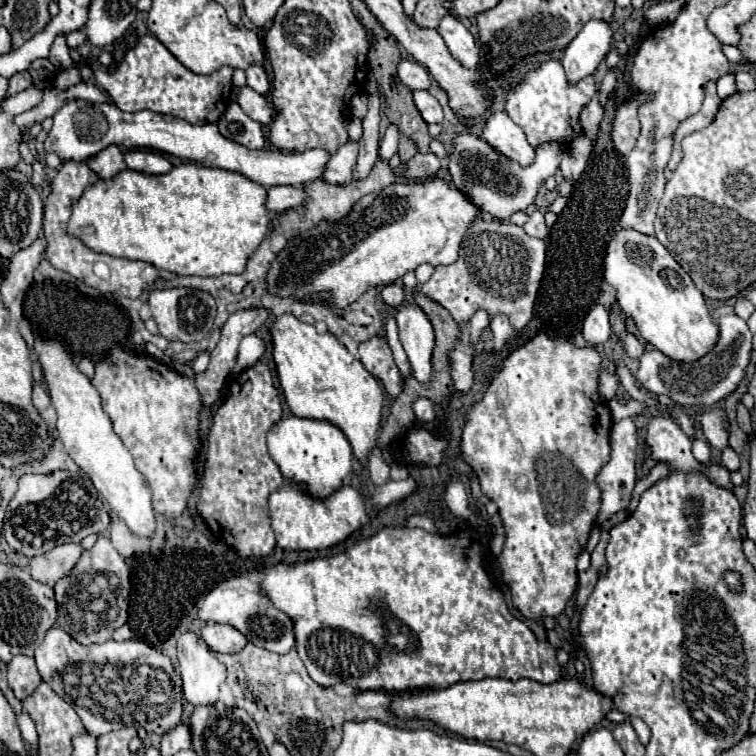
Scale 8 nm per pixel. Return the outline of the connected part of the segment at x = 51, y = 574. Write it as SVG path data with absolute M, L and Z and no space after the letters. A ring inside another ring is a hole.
M65 544L55 546L53 550L31 558L31 576L37 582L43 582L47 586L55 586L57 580L67 576L71 568L77 564L83 548L81 544Z

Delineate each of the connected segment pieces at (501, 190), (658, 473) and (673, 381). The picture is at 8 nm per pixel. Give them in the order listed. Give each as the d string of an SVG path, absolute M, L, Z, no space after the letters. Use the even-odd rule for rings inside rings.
M461 132L453 138L453 148L449 154L449 174L453 186L461 190L461 194L465 194L481 210L481 214L489 214L495 220L505 220L511 214L525 210L535 202L535 196L543 182L549 176L555 176L555 172L559 170L561 156L563 146L557 142L547 142L535 148L535 160L531 166L521 166L519 162L497 154L493 146L489 146L483 138L475 136L473 132Z
M657 464L657 466L653 466L637 484L635 484L635 490L633 490L633 498L631 498L631 504L629 504L629 508L627 508L627 514L631 514L635 508L637 508L637 502L639 502L639 496L649 488L649 486L653 486L657 480L661 480L663 476L667 474L667 466L661 466L661 464Z
M737 314L721 316L717 318L717 324L719 324L719 342L705 358L687 364L687 362L669 360L659 350L645 350L643 356L639 358L639 370L635 378L651 394L655 396L667 394L679 406L713 406L719 400L727 398L745 376L745 368L749 364L749 352L751 352L751 332L747 328L747 322Z

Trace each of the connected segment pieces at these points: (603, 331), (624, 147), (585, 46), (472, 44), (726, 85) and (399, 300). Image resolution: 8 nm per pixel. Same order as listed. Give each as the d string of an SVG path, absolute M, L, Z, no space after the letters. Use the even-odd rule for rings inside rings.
M597 304L583 322L583 336L591 346L601 346L611 338L609 326L609 312L605 306Z
M643 94L633 96L627 104L621 104L617 110L617 116L613 122L613 144L615 144L615 150L621 152L623 156L627 156L637 142L637 136L641 130L639 118L637 118L637 106L643 100L647 100L647 96Z
M591 20L571 40L563 52L563 68L569 82L577 82L595 72L613 44L613 24L605 20Z
M445 16L439 24L439 34L443 36L449 52L469 70L477 70L479 66L479 54L481 48L477 44L477 40L473 38L473 34L453 16Z
M731 72L725 74L723 78L719 78L719 82L717 82L717 94L719 94L719 98L727 98L727 96L731 96L735 92L737 92L737 88L735 88L735 76Z
M393 282L393 284L385 286L385 288L381 288L381 298L383 298L385 304L389 304L393 308L399 308L403 304L403 300L405 300L403 286L399 282Z

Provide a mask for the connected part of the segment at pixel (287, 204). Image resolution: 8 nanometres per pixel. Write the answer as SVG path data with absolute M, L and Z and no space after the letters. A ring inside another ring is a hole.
M273 186L267 188L267 208L273 214L285 212L289 208L299 208L307 202L307 194L299 186Z

